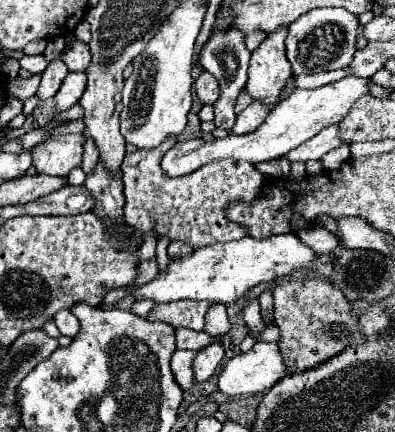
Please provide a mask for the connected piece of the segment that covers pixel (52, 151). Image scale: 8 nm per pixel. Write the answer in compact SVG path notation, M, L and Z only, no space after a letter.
M82 134L52 136L30 150L32 164L40 174L68 176L68 172L82 162L82 144Z

